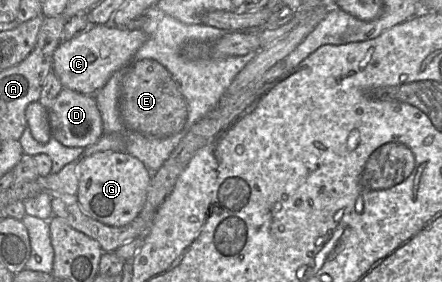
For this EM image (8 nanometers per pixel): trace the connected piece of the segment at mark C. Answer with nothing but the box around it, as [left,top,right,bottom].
[52,25,146,95]

